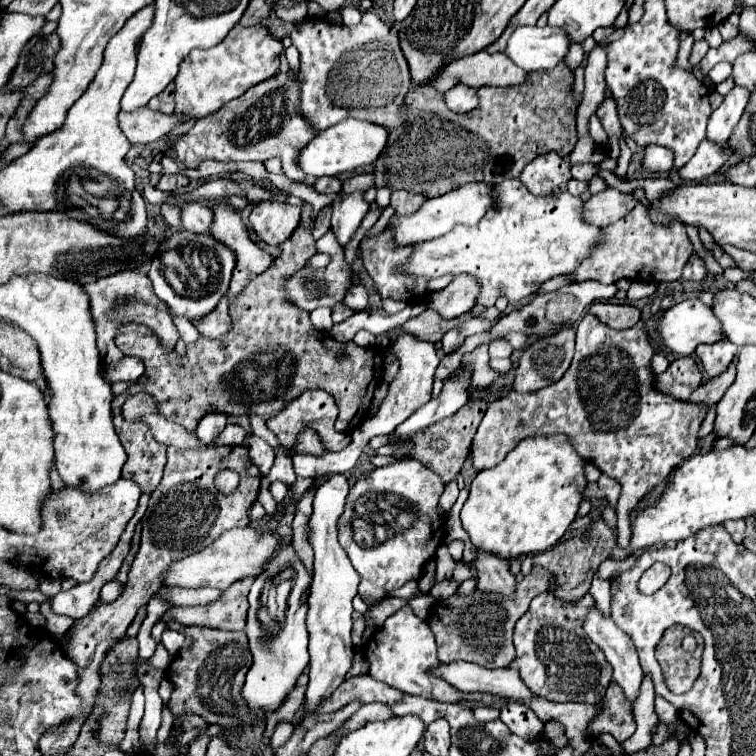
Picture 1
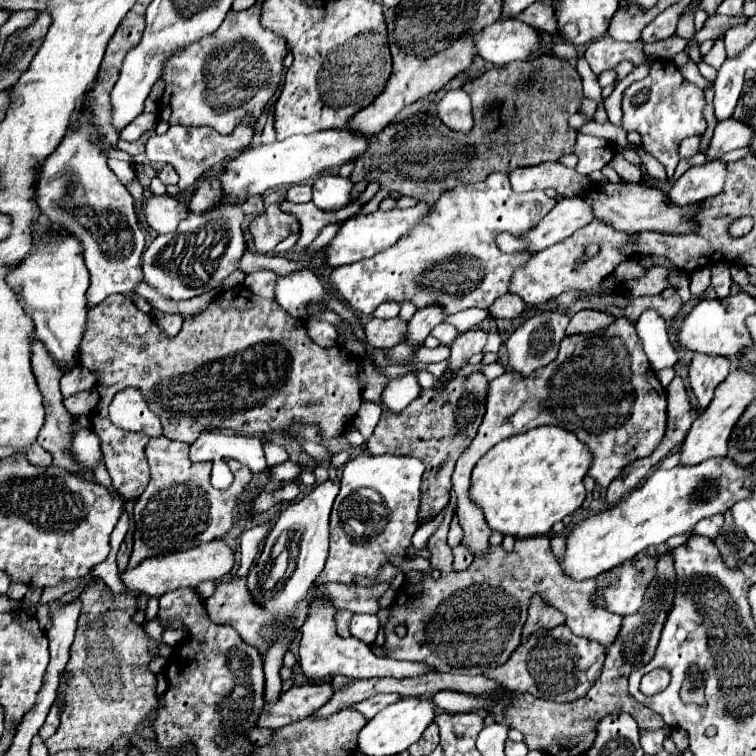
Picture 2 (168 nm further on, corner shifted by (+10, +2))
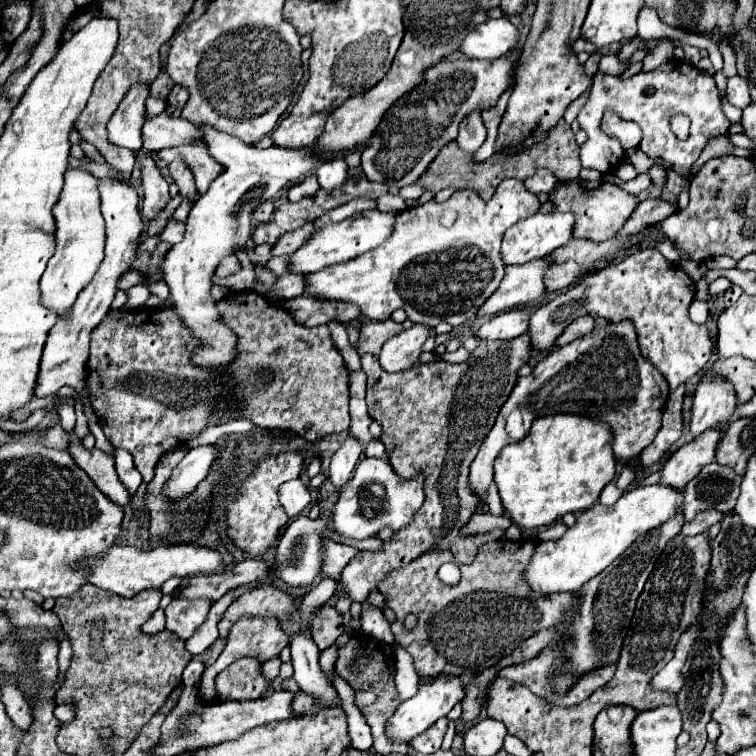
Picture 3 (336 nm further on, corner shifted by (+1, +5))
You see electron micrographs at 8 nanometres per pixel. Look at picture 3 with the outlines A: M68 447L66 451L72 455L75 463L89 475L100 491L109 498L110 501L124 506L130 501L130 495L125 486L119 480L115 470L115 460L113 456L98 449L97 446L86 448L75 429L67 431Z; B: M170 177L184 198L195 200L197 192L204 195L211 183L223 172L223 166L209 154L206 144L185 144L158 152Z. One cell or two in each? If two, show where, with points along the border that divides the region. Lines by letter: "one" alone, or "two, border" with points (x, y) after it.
A: one
B: two, border (166, 165), (175, 159), (182, 162), (192, 173), (195, 188), (198, 191)

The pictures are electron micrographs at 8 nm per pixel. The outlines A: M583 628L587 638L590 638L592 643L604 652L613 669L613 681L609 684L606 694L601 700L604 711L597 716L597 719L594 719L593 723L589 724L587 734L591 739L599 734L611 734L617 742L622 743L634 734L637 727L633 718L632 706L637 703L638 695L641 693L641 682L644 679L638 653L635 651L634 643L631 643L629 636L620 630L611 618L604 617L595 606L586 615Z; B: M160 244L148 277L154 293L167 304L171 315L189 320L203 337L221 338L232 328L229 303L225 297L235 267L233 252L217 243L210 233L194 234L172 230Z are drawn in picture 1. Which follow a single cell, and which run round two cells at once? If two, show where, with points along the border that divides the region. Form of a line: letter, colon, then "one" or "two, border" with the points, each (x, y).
A: two, border (613, 681), (621, 689), (622, 695), (631, 706)
B: two, border (224, 297), (206, 315), (193, 323)

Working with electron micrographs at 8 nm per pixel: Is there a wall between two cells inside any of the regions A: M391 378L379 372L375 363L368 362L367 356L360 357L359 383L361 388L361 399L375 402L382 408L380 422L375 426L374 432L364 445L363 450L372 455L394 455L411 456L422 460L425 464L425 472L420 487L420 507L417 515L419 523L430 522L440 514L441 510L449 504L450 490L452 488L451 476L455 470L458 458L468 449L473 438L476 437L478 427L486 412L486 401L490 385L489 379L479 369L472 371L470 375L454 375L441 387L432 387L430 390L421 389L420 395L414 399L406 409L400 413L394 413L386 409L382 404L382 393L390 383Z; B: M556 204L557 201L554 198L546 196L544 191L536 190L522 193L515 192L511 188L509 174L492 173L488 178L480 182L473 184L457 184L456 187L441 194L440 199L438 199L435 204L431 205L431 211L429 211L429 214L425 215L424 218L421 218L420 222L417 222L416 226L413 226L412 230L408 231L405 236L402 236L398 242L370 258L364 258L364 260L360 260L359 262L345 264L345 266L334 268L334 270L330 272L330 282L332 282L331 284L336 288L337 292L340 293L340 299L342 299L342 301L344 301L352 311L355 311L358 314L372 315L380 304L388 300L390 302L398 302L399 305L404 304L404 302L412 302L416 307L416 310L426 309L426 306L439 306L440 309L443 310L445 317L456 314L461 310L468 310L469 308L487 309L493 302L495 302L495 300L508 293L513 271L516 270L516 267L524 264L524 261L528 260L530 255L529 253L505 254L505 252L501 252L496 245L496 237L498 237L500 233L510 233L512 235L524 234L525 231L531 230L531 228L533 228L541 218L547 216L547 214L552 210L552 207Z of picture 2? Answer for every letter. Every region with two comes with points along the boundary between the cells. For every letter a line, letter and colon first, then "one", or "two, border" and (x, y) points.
A: one
B: one

